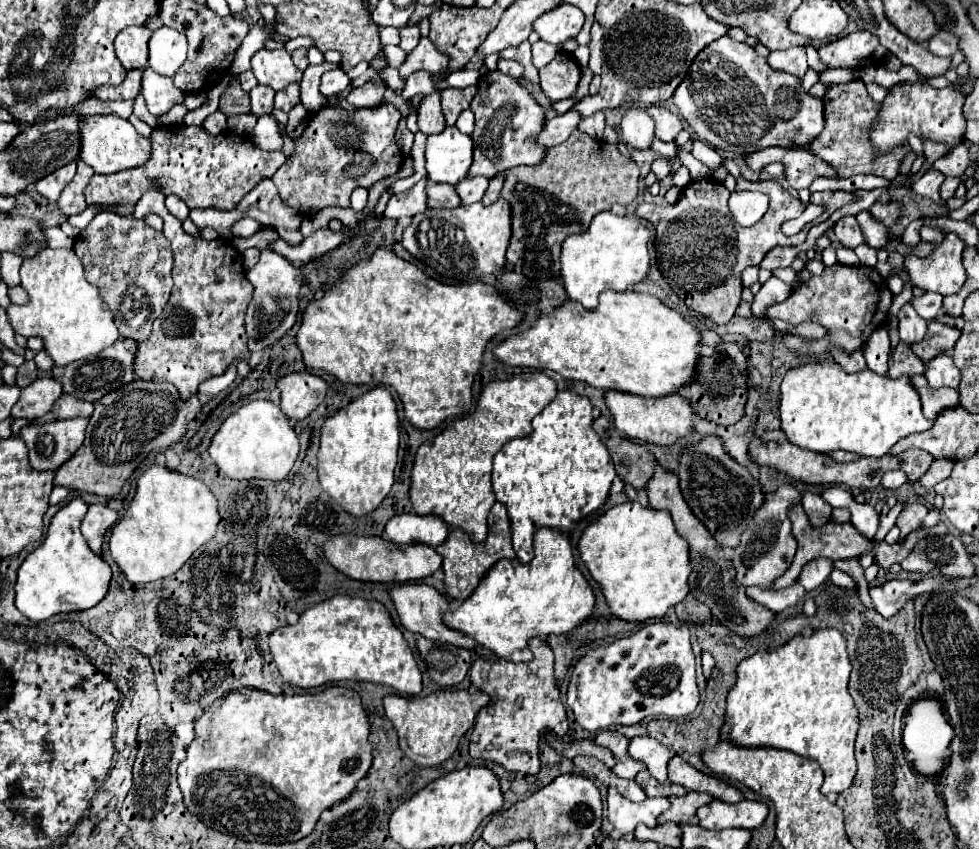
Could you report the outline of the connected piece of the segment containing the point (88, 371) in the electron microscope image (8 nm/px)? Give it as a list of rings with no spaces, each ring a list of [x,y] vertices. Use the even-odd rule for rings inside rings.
[[[117,340],[113,346],[105,348],[97,356],[77,360],[77,362],[71,362],[67,366],[55,366],[53,378],[57,382],[61,382],[65,394],[77,396],[79,400],[87,400],[87,402],[97,402],[107,392],[117,390],[121,384],[127,384],[133,380],[133,352],[125,350],[123,340]]]

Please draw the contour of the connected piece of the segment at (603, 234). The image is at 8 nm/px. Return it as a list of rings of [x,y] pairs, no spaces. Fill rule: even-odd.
[[[599,212],[593,216],[589,228],[581,234],[569,234],[561,244],[561,270],[563,288],[569,300],[581,302],[585,308],[597,306],[597,296],[603,290],[631,290],[649,272],[647,254],[649,230],[643,220],[635,216],[615,216]]]

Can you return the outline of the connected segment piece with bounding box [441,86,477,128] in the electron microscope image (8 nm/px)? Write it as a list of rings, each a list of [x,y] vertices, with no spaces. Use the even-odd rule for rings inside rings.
[[[467,86],[467,88],[445,88],[441,92],[441,104],[443,104],[443,116],[447,122],[447,128],[455,126],[455,120],[461,110],[467,110],[473,96],[477,94],[477,86]]]

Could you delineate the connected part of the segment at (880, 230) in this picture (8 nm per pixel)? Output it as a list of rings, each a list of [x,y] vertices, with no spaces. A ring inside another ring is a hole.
[[[861,210],[857,214],[857,222],[859,226],[863,228],[863,234],[865,234],[865,242],[873,248],[881,248],[887,244],[887,228],[883,224],[879,224],[877,220],[871,218],[871,214],[867,210]],[[867,214],[867,216],[865,216]]]

